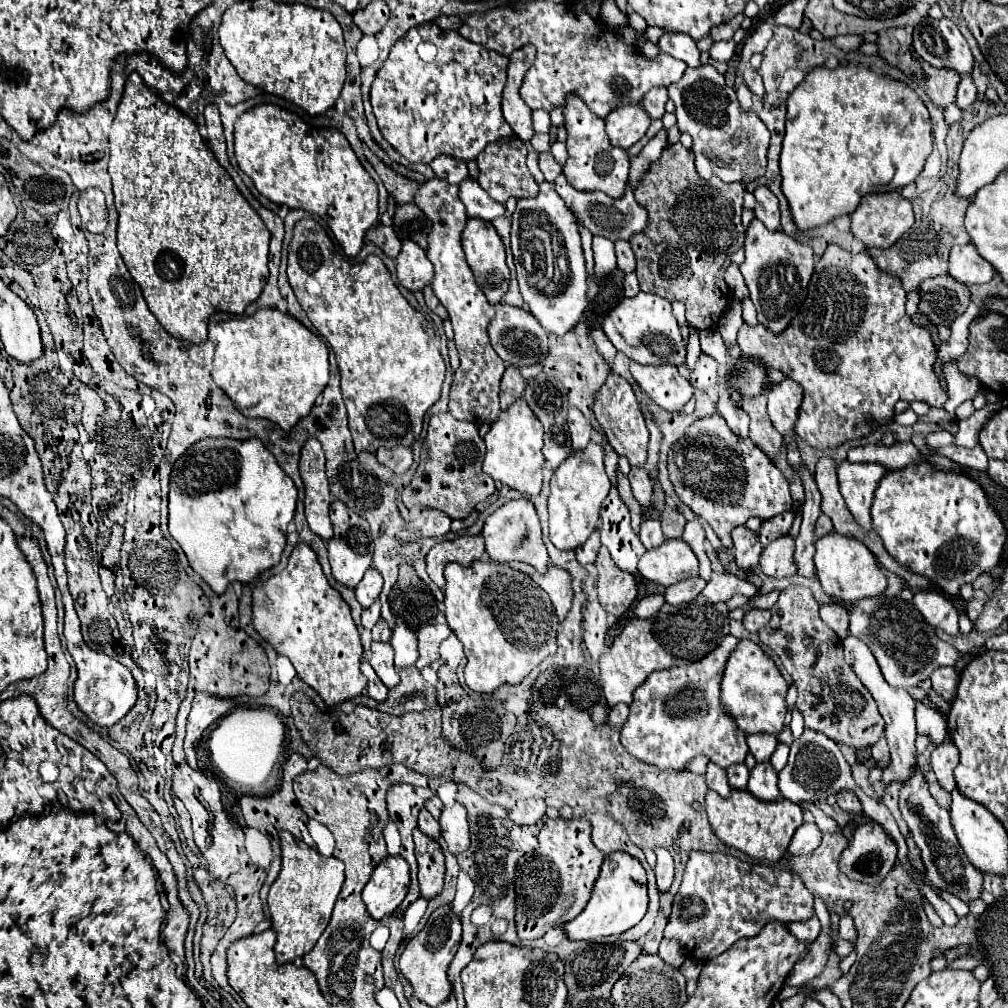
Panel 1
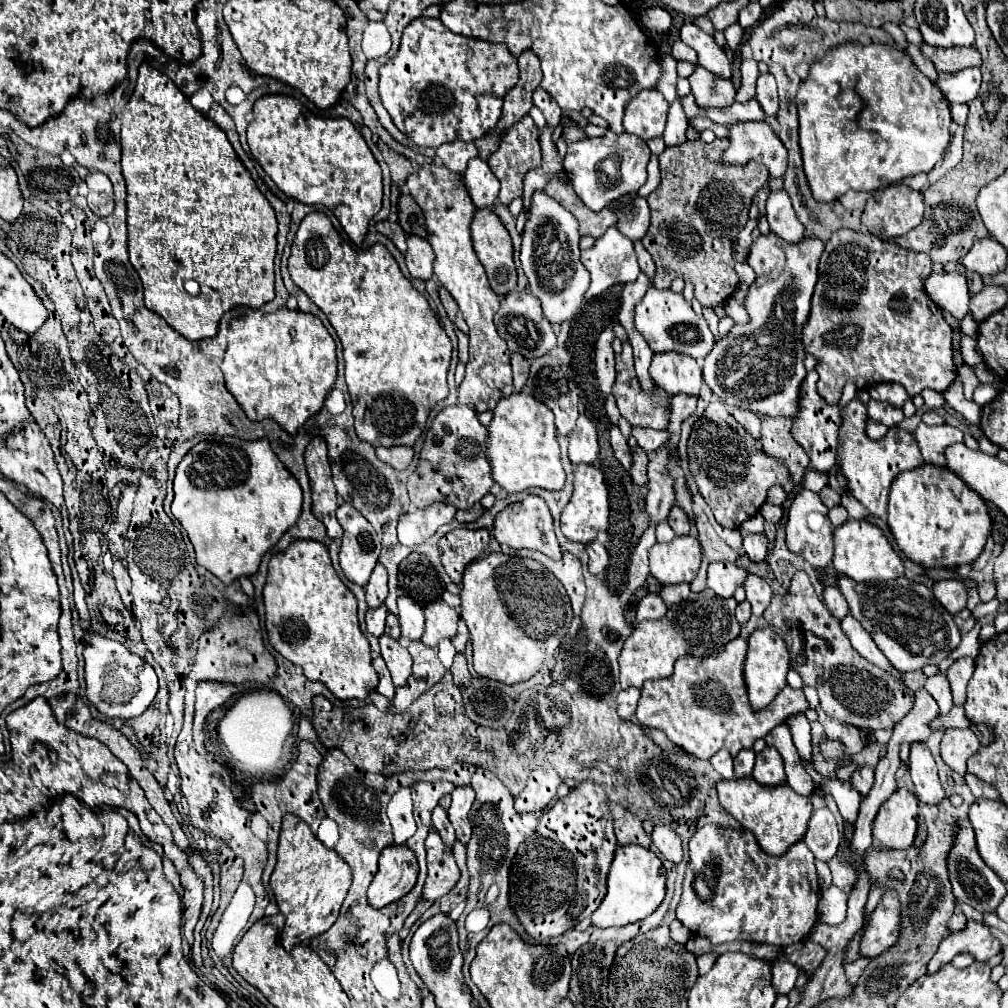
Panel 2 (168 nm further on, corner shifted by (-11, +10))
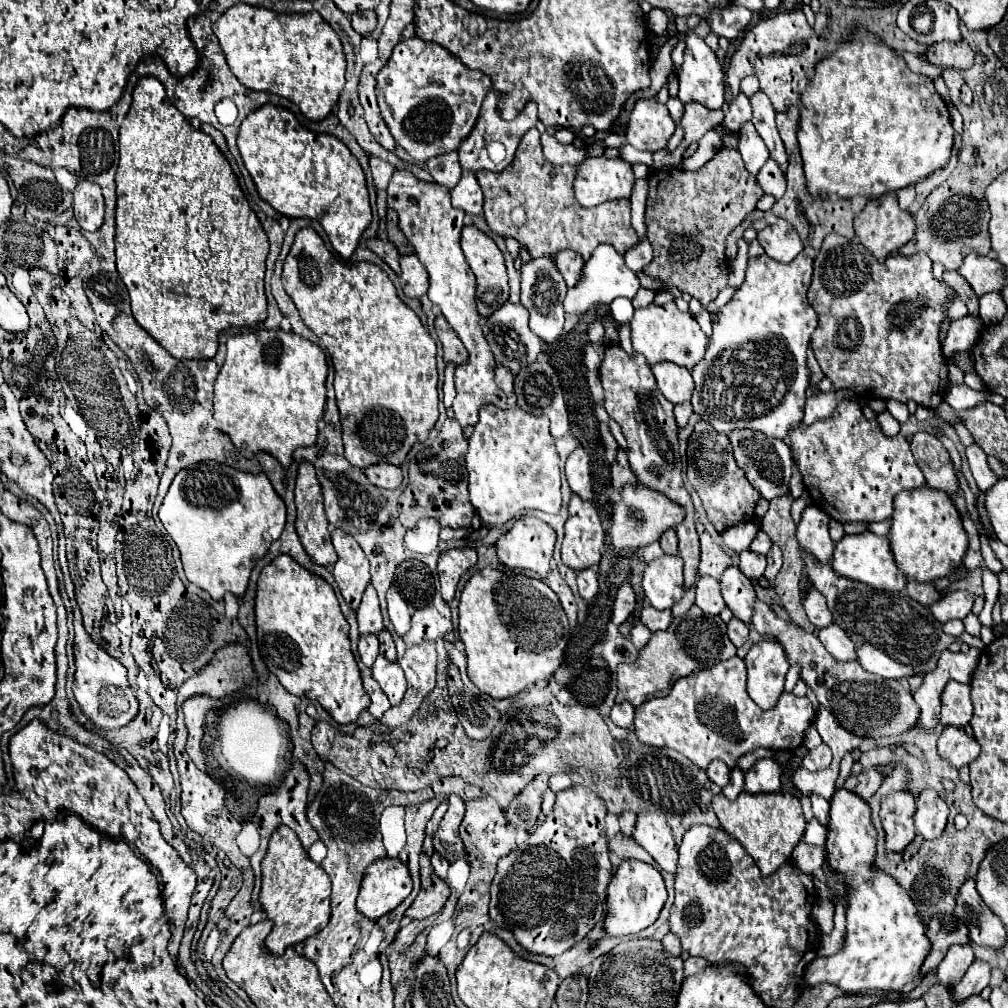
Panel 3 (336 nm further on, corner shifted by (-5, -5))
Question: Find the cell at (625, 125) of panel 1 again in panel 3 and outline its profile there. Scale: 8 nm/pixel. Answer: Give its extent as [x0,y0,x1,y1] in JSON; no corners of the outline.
[625,98,675,152]

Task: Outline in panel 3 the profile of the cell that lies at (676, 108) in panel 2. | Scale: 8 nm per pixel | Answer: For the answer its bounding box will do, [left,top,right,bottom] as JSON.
[679,34,723,110]

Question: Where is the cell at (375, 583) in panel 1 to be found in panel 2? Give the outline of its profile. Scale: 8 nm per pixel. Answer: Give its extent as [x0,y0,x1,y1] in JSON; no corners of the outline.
[365,565,387,609]

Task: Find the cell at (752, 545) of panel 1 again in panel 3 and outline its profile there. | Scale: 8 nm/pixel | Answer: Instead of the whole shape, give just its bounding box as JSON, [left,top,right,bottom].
[739,550,767,580]

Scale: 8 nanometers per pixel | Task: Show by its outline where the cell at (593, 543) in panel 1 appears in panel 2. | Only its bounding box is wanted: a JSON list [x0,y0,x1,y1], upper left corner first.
[587,541,609,575]

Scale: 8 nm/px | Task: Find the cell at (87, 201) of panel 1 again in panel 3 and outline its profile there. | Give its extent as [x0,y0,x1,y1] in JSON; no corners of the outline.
[73,180,103,232]

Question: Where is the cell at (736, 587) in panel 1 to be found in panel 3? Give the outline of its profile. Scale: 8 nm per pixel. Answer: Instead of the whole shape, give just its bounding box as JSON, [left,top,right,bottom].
[697,576,725,614]

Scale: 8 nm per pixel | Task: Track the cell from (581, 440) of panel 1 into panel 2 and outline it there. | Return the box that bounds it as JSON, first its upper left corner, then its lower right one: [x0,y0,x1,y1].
[569,415,599,465]

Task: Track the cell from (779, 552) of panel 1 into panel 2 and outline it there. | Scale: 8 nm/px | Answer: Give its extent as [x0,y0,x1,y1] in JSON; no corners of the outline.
[787,489,833,567]

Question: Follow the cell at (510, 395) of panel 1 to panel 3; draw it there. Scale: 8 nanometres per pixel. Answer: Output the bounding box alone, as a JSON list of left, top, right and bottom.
[495,366,513,396]

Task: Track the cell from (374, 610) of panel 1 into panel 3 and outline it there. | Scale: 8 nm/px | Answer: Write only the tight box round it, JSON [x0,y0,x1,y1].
[359,634,379,666]

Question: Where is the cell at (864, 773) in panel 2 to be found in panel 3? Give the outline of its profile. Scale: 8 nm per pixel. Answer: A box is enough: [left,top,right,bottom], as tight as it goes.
[845,770,883,802]

